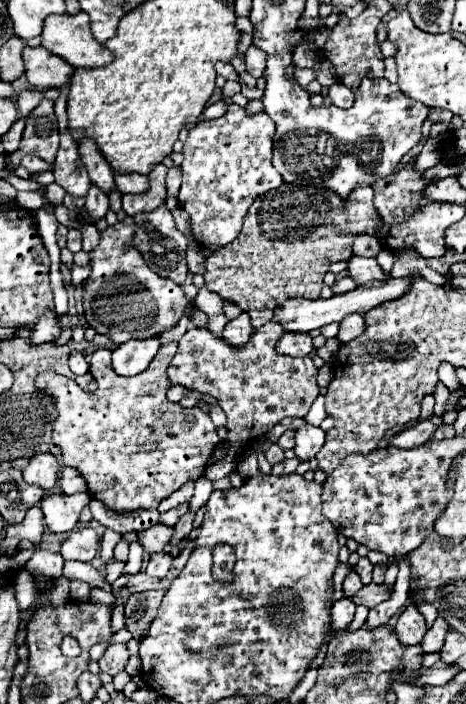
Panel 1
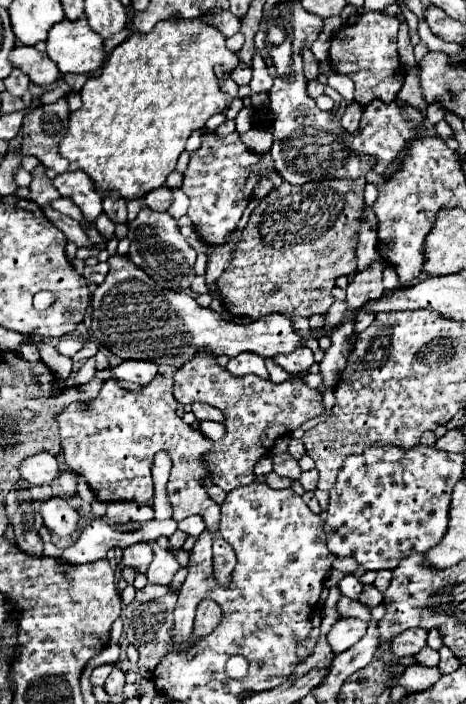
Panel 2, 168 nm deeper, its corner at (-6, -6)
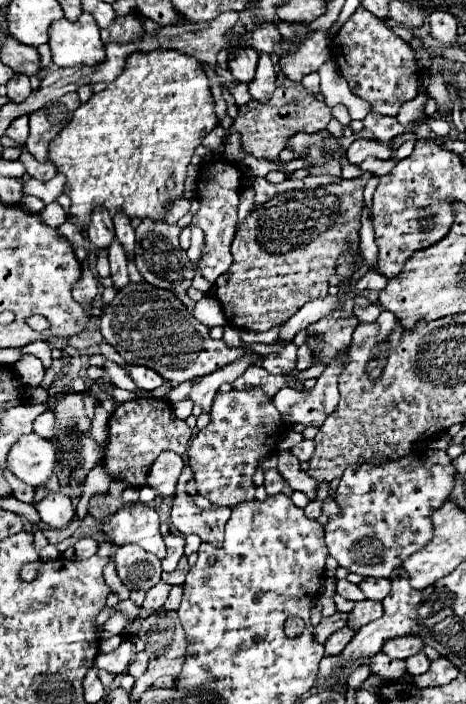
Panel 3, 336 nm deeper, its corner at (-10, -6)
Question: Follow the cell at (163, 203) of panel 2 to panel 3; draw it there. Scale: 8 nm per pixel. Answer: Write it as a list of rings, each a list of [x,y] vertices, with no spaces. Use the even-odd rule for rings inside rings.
[[[178,199],[172,205],[168,205],[168,215],[166,215],[166,223],[178,223],[180,217],[184,217],[190,211],[190,201],[188,199]]]

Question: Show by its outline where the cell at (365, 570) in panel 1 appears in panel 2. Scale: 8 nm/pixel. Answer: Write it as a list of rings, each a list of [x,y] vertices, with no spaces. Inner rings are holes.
[[[364,585],[362,593],[360,593],[360,601],[364,605],[370,605],[370,607],[376,607],[378,603],[382,603],[382,593],[378,593],[378,589],[374,585]]]

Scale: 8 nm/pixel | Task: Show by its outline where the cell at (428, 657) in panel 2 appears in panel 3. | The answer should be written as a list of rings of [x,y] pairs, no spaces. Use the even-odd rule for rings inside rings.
[[[422,651],[416,653],[414,657],[408,657],[408,659],[406,659],[406,673],[412,675],[412,677],[426,673],[428,667],[430,667],[430,661],[426,659],[426,655],[424,655]]]

